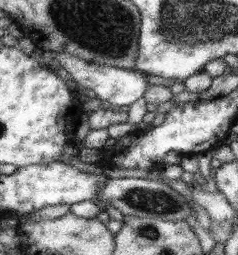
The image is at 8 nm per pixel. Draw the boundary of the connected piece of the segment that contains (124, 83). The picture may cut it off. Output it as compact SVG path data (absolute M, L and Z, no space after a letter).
M41 51L40 53L35 53L35 55L41 63L49 67L52 63L51 59L57 59L57 61L61 63L59 68L66 69L67 73L72 75L73 81L77 84L79 96L83 96L83 102L86 99L86 96L82 92L83 89L91 89L91 91L95 93L95 97L108 101L112 105L112 108L119 109L122 105L131 105L134 101L143 97L148 88L146 74L137 69L127 70L119 69L118 67L99 65L98 63L89 63L88 61L83 61L80 57L75 57L68 53Z

